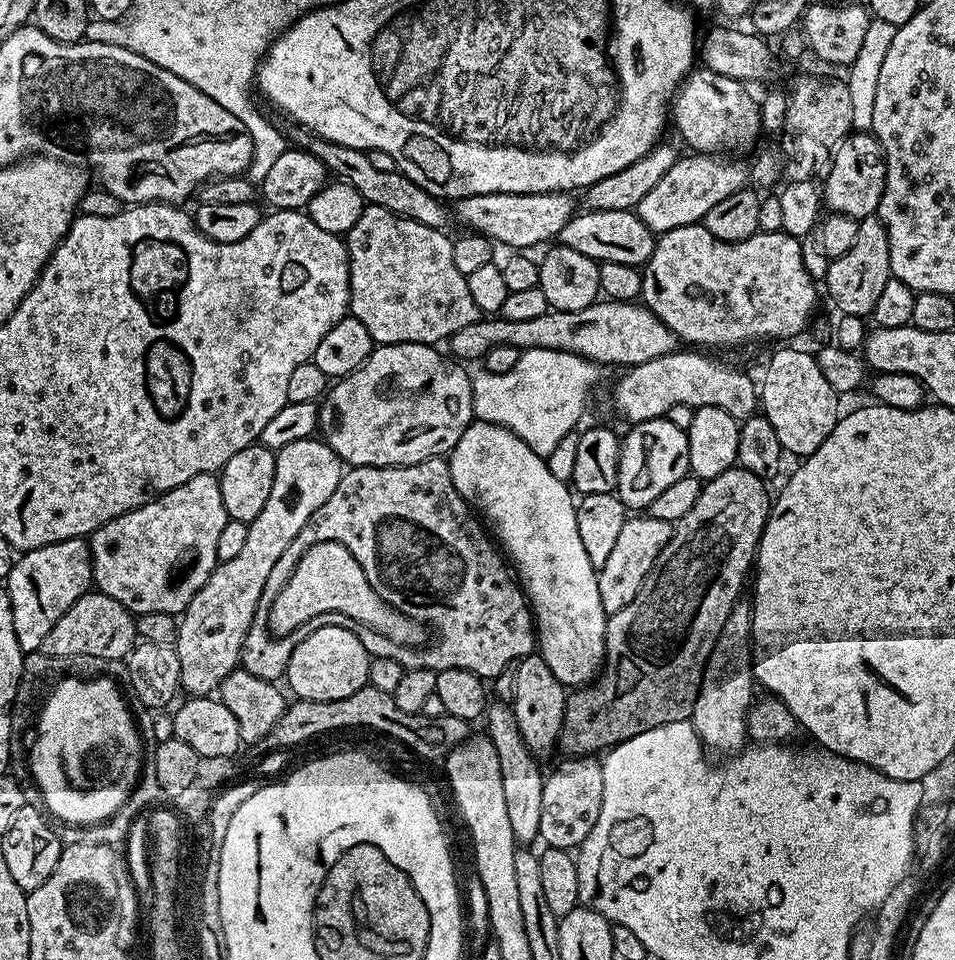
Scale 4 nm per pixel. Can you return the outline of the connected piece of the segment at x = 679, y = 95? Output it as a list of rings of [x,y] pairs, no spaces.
[[[700,66],[685,77],[670,104],[670,116],[693,153],[715,155],[722,148],[742,152],[753,146],[761,135],[759,101],[746,90],[747,85]]]

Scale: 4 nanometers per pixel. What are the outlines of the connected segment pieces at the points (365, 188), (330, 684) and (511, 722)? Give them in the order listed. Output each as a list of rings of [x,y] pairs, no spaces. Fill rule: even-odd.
[[[312,138],[312,141],[306,144],[306,148],[328,167],[329,173],[337,181],[354,186],[354,190],[358,190],[358,194],[362,194],[365,205],[382,206],[396,216],[404,216],[408,220],[425,224],[431,228],[447,229],[450,208],[441,197],[431,196],[429,192],[422,190],[422,186],[410,182],[410,178],[406,178],[404,173],[399,170],[391,172],[376,169],[370,163],[368,152],[365,149],[342,146],[319,138]]]
[[[326,626],[310,633],[305,640],[298,642],[294,654],[290,654],[286,681],[292,687],[293,697],[302,700],[317,700],[318,702],[330,702],[338,698],[350,698],[358,690],[362,690],[368,683],[368,651],[362,646],[362,642],[353,634],[350,628],[338,626]]]
[[[496,702],[487,709],[486,734],[494,742],[494,750],[498,750],[498,766],[502,766],[502,791],[506,801],[506,814],[510,817],[510,830],[514,830],[514,838],[521,845],[528,846],[540,834],[542,822],[542,790],[545,773],[536,766],[537,759],[528,751],[522,734],[518,730],[516,715],[507,703]]]

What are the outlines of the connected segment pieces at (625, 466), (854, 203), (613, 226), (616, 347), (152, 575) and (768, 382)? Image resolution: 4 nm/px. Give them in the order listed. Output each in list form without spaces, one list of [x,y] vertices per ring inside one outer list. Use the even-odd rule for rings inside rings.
[[[667,417],[637,421],[621,441],[615,493],[628,510],[646,510],[658,494],[689,475],[688,434],[678,430]]]
[[[856,130],[836,148],[830,174],[822,180],[822,204],[829,213],[850,216],[859,222],[879,209],[884,193],[884,151],[876,137],[868,130]]]
[[[580,210],[577,211],[562,226],[558,235],[558,244],[569,247],[579,254],[584,254],[600,264],[606,262],[622,262],[643,266],[647,264],[650,254],[654,250],[657,237],[642,222],[635,211],[626,210]]]
[[[597,300],[588,307],[566,312],[549,309],[541,317],[529,321],[510,322],[501,316],[482,318],[478,323],[470,323],[449,337],[449,351],[461,361],[480,360],[496,345],[514,345],[523,351],[544,349],[562,349],[574,353],[592,363],[624,364],[629,368],[653,361],[677,351],[678,337],[670,326],[666,326],[647,305],[633,301]]]
[[[203,472],[155,500],[106,522],[90,537],[95,587],[133,614],[183,613],[217,566],[218,537],[229,520],[215,475]]]
[[[800,348],[778,349],[764,368],[764,381],[761,379],[758,384],[758,404],[763,416],[774,426],[781,449],[796,458],[814,454],[826,442],[842,415],[840,400],[834,386],[818,370],[815,355]]]

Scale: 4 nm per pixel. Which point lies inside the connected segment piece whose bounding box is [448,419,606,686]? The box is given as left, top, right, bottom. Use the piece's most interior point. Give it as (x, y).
(497, 473)

